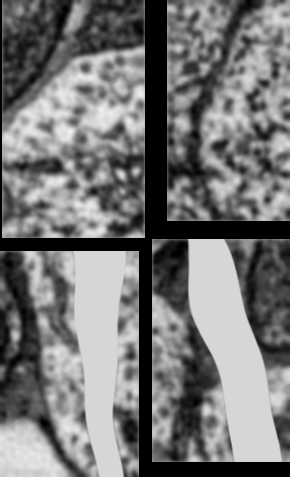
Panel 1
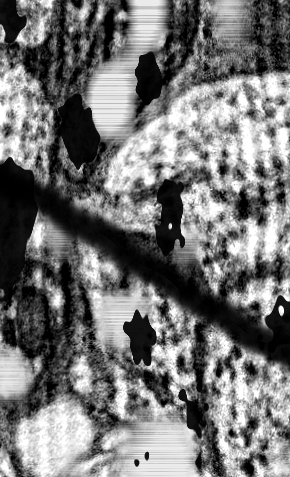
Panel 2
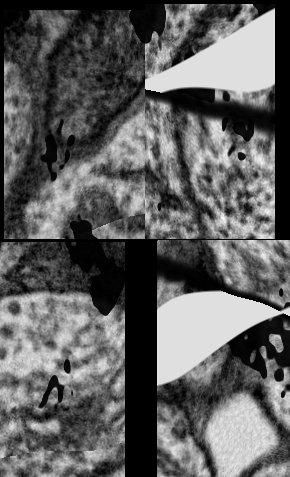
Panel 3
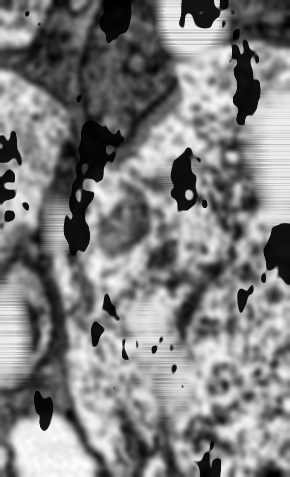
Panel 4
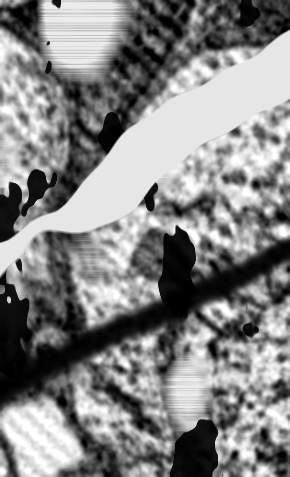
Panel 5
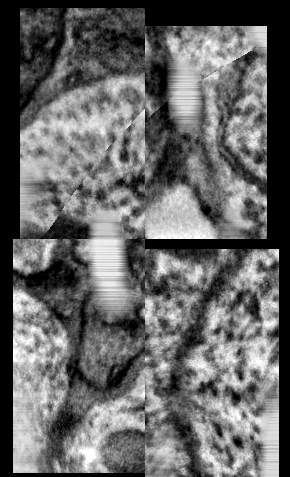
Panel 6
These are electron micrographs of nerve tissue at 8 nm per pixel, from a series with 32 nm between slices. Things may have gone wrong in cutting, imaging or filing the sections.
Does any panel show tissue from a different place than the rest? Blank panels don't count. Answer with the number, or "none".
none

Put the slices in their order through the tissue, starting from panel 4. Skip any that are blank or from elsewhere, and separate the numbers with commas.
4, 1, 3, 5, 6, 2

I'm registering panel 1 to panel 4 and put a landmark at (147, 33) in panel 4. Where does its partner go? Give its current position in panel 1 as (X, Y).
(22, 13)

